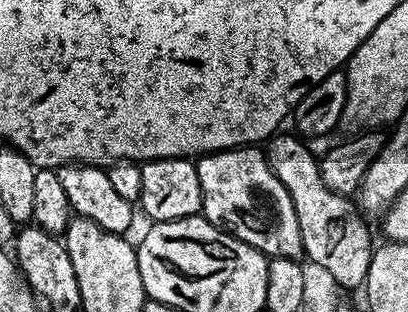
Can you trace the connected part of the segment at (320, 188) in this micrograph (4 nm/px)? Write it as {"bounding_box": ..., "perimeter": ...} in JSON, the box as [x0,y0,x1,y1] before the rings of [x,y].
{"bounding_box":[267,133,374,288],"perimeter":[[[276,133],[267,140],[267,163],[293,199],[307,260],[328,269],[339,288],[361,288],[366,282],[374,248],[368,221],[349,196],[337,194],[324,185],[321,164],[306,147],[308,145],[295,134],[282,134]]]}

